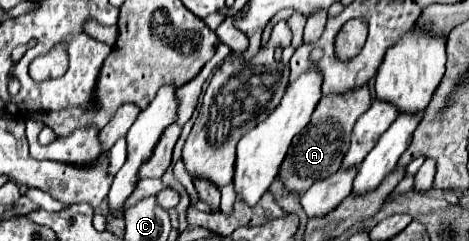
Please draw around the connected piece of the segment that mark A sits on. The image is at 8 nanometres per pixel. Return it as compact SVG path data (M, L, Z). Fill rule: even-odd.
M367 85L349 91L345 95L331 95L331 97L321 97L319 105L313 111L311 123L305 127L305 131L297 137L297 141L289 147L285 161L281 163L279 177L285 185L287 191L301 195L305 193L313 183L327 179L341 167L341 159L347 153L349 147L349 137L355 121L371 107L371 95L367 93Z

